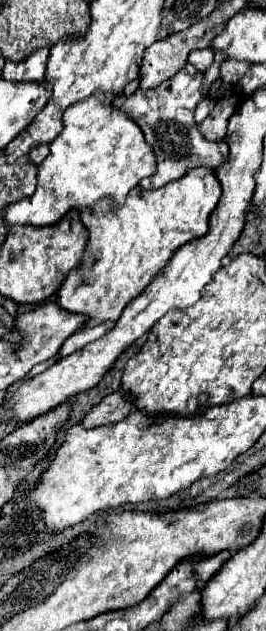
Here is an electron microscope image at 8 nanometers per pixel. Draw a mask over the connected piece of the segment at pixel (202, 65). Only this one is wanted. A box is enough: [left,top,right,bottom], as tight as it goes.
[187,48,214,71]

